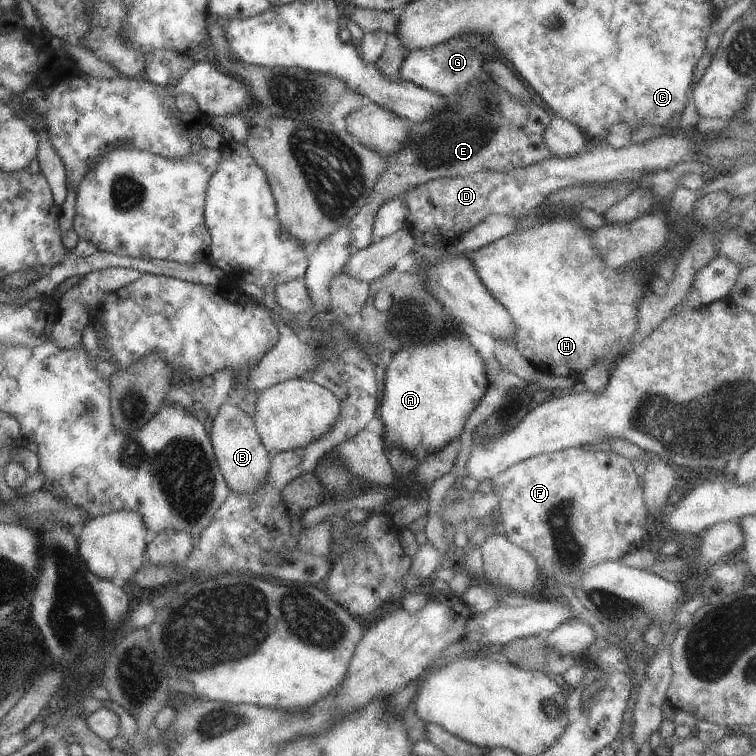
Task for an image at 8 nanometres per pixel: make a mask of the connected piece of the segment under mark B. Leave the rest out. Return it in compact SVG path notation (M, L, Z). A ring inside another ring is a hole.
M233 402L221 404L211 417L211 428L209 428L208 435L213 456L229 491L235 494L253 492L255 488L263 484L267 470L269 470L270 455L261 444L251 417L247 416L240 407Z

